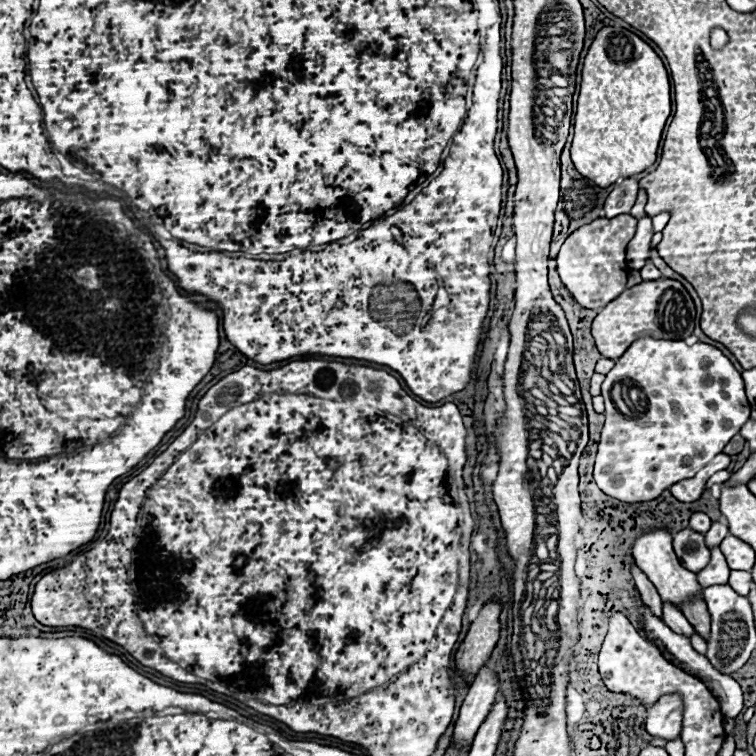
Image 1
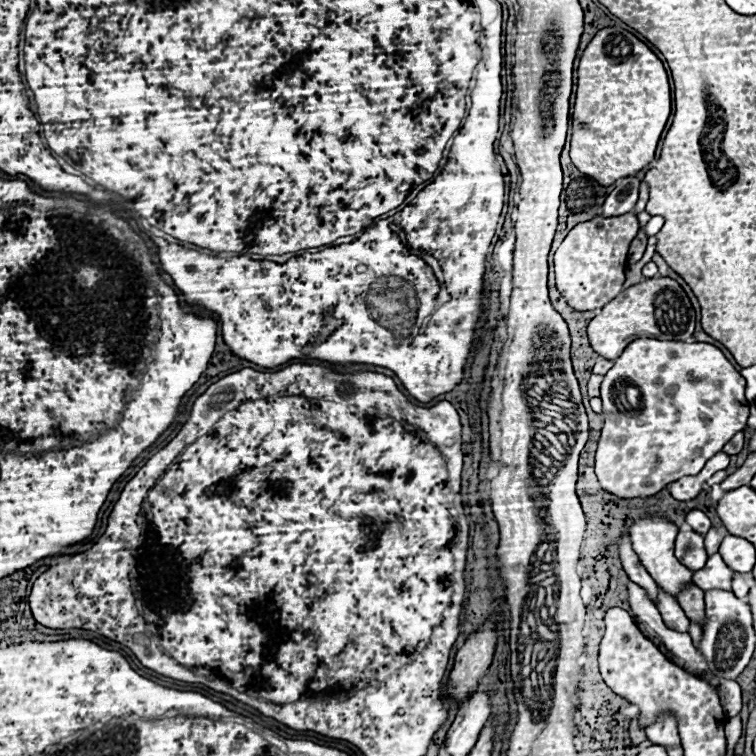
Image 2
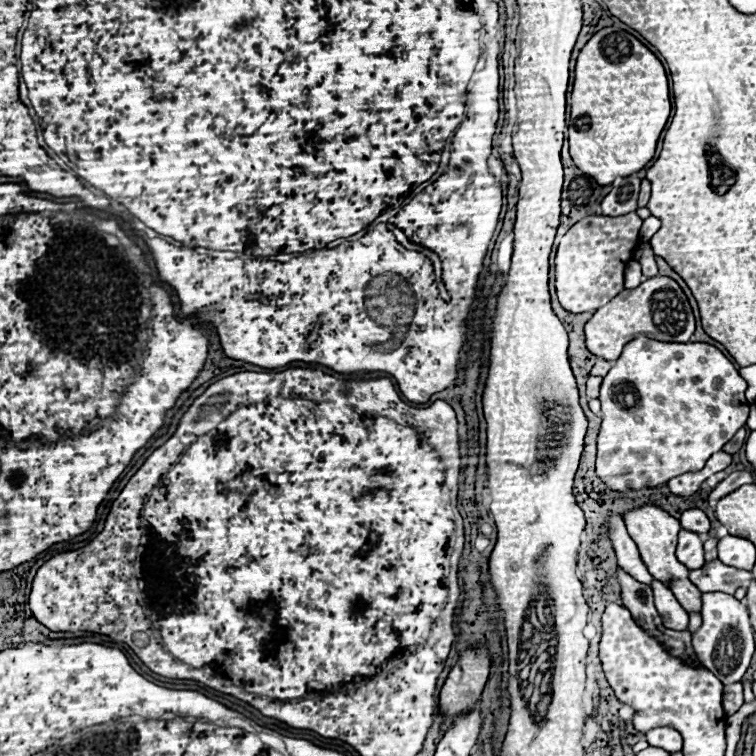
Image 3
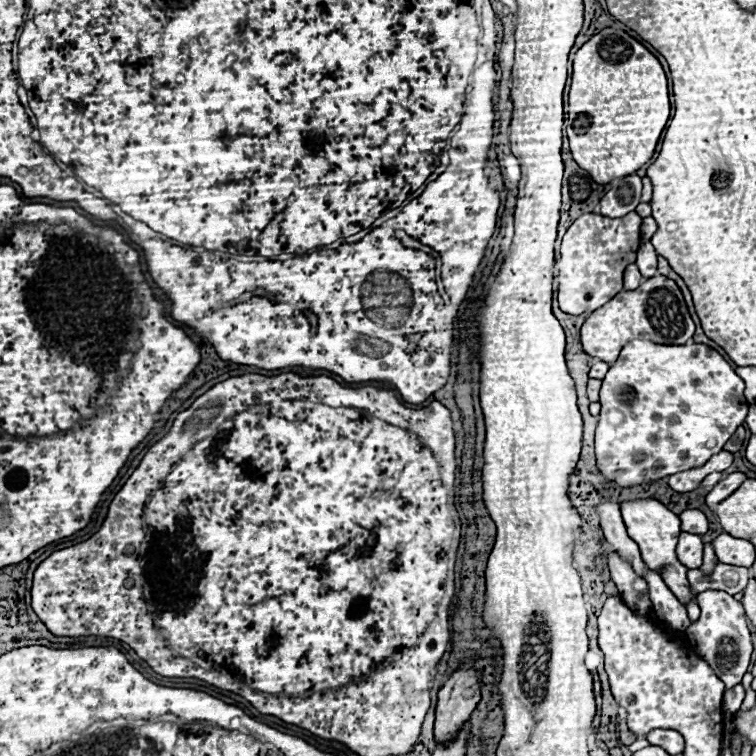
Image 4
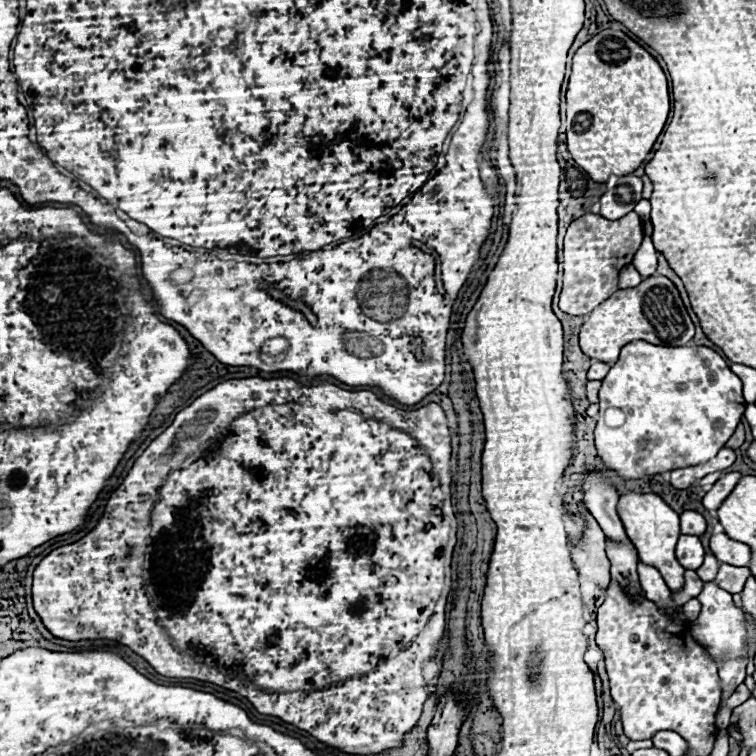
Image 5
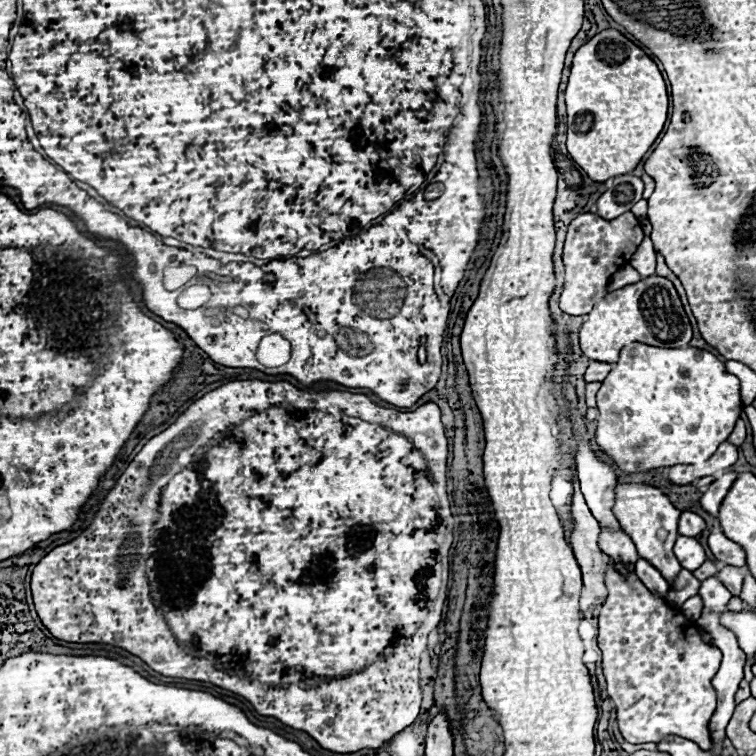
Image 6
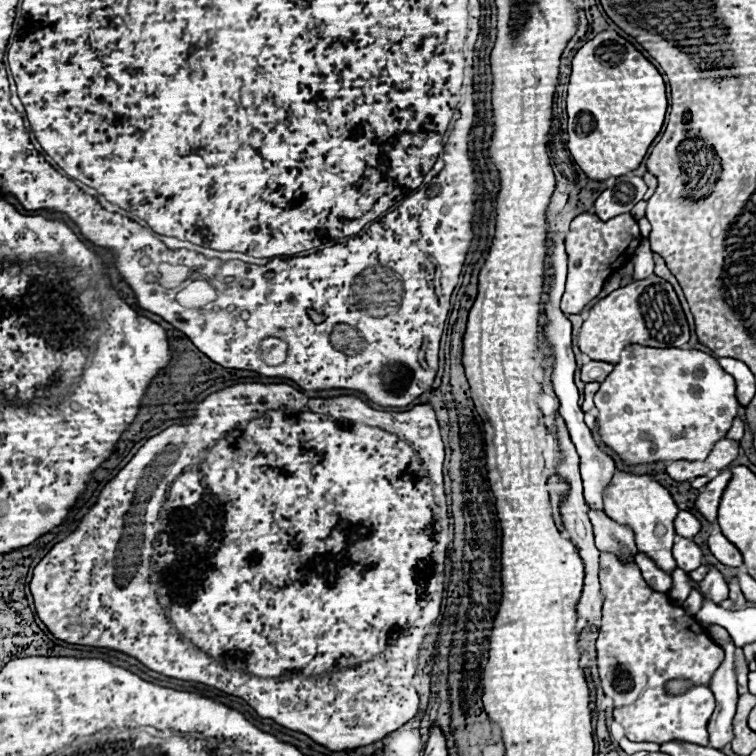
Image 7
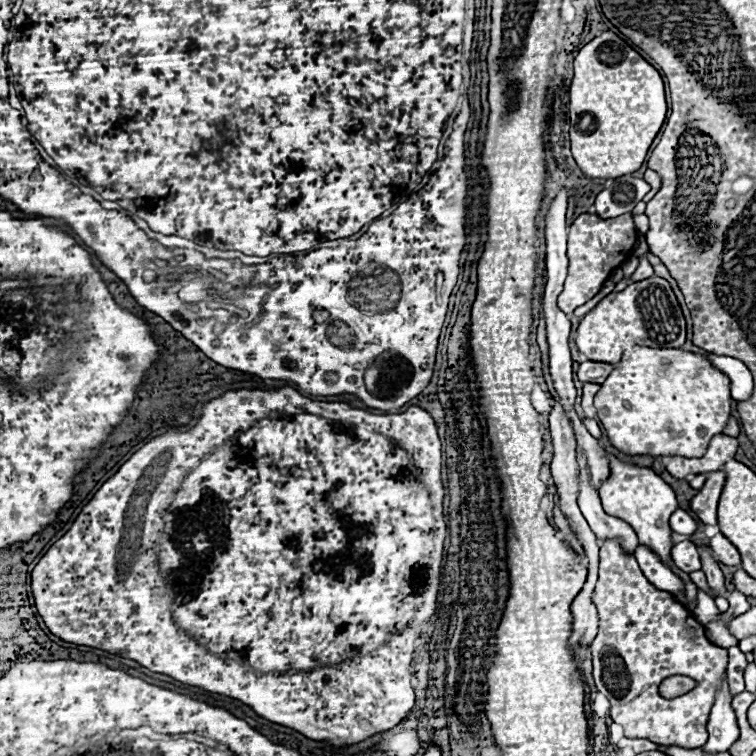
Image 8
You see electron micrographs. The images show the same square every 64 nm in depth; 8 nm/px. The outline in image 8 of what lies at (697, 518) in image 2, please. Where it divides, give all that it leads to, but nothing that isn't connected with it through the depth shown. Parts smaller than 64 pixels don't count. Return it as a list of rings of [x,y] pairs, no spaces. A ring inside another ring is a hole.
[[[678,508],[678,510],[670,516],[670,528],[672,528],[672,532],[676,532],[676,534],[690,536],[690,534],[694,534],[694,530],[696,530],[696,520],[694,520],[686,510]]]

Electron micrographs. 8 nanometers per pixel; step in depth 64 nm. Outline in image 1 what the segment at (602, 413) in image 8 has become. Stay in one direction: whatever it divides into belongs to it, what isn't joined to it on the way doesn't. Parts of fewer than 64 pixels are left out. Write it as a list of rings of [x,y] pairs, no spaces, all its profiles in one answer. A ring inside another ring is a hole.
[[[634,340],[630,348],[616,360],[616,366],[606,374],[606,380],[602,384],[602,396],[606,404],[606,424],[598,442],[594,480],[604,494],[620,502],[648,502],[658,498],[672,484],[692,478],[716,454],[724,450],[730,438],[738,434],[750,418],[750,404],[744,396],[744,380],[740,372],[718,348],[704,342],[686,346],[684,340]],[[626,378],[640,386],[648,398],[648,408],[640,418],[628,418],[620,414],[610,398],[612,386]]]

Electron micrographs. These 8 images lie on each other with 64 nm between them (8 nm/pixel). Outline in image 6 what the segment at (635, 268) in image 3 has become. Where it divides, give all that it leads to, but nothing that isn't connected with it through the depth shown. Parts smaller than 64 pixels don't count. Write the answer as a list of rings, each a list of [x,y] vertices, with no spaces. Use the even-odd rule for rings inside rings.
[[[624,266],[624,268],[620,268],[620,270],[612,276],[612,280],[609,282],[609,292],[618,290],[618,288],[624,288],[624,286],[628,286],[628,284],[632,284],[632,282],[634,282],[634,274],[638,276],[638,272],[634,272],[632,266]]]

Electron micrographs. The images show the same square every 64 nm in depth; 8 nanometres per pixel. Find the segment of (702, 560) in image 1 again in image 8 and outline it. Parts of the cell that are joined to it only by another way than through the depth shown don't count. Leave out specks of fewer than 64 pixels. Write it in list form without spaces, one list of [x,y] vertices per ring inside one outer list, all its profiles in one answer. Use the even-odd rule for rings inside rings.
[[[690,540],[678,542],[678,544],[672,548],[672,560],[674,560],[674,564],[676,564],[680,570],[684,570],[684,572],[700,570],[700,554],[698,554],[696,544],[692,544]]]

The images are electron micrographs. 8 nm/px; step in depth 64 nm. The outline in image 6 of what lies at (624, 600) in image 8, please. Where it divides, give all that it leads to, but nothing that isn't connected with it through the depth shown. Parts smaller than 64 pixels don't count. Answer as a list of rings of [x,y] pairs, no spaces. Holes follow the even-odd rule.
[[[614,560],[608,562],[604,574],[604,584],[608,588],[608,598],[600,610],[600,634],[598,648],[602,650],[602,672],[606,678],[608,696],[616,704],[616,722],[626,742],[658,742],[666,736],[682,736],[696,742],[700,748],[710,750],[712,740],[708,732],[708,722],[716,710],[716,690],[712,688],[712,678],[720,668],[722,652],[706,644],[698,636],[698,626],[694,620],[686,618],[680,610],[670,608],[664,598],[654,596],[636,576],[636,572],[618,572]]]

